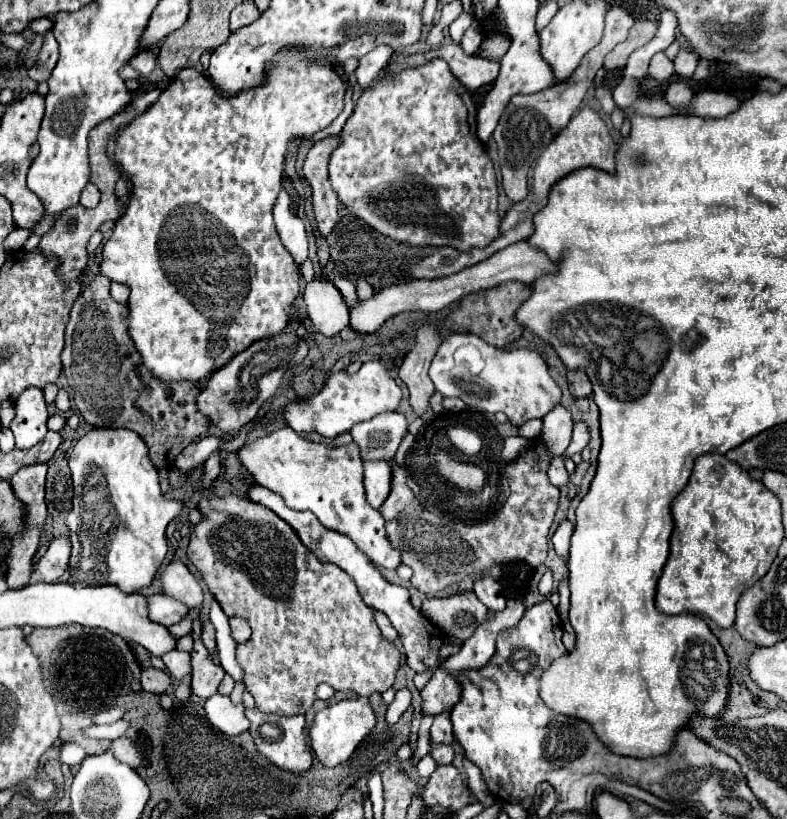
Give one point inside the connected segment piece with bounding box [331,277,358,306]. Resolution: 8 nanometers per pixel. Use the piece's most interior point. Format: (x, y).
(346, 287)

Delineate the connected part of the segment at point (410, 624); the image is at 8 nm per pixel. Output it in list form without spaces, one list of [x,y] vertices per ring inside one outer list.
[[[251,486],[249,490],[249,500],[253,502],[259,502],[263,506],[267,506],[269,510],[273,510],[279,518],[283,518],[289,526],[293,526],[293,530],[299,534],[301,542],[313,550],[321,562],[333,562],[337,564],[341,570],[345,570],[349,574],[349,578],[357,584],[363,600],[367,606],[375,608],[375,610],[381,610],[393,624],[393,628],[399,632],[399,638],[403,642],[403,648],[405,648],[405,654],[407,654],[407,664],[411,670],[415,672],[423,672],[427,668],[440,668],[442,662],[439,661],[439,646],[443,644],[445,636],[441,634],[441,630],[437,630],[417,608],[413,608],[409,604],[409,592],[407,588],[403,586],[395,586],[395,584],[389,584],[381,574],[379,570],[371,564],[371,560],[347,538],[347,536],[341,536],[339,532],[333,532],[329,528],[325,528],[311,512],[299,512],[299,510],[291,510],[285,506],[283,498],[277,496],[275,492],[269,492],[267,488],[263,486]]]

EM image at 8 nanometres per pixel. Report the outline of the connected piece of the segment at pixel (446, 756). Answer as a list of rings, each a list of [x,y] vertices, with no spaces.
[[[429,740],[429,754],[435,758],[437,764],[451,764],[453,762],[453,748],[447,744],[433,744],[433,740]]]

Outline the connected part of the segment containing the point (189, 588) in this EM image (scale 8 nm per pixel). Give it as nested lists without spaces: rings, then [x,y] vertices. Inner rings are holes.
[[[171,562],[161,574],[159,582],[163,588],[163,594],[169,598],[181,600],[185,606],[195,608],[203,606],[203,590],[197,582],[197,578],[187,570],[185,564],[181,562]]]

